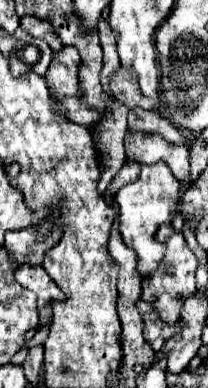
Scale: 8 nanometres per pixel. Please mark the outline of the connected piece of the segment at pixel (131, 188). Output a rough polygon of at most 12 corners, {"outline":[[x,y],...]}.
{"outline":[[159,161],[115,195],[119,231],[149,279],[165,255],[181,183]]}

